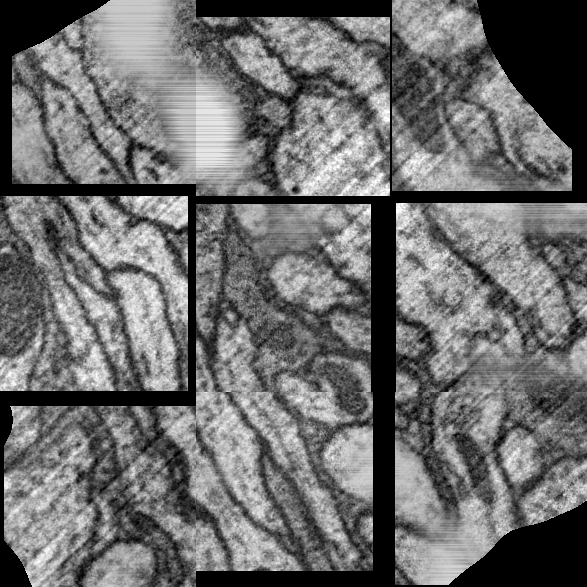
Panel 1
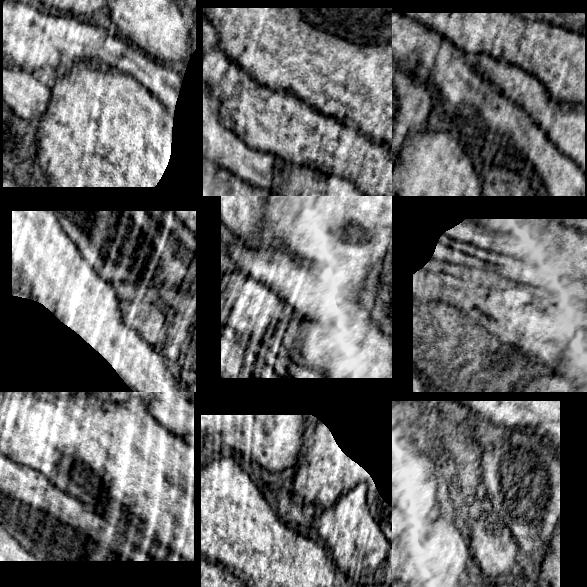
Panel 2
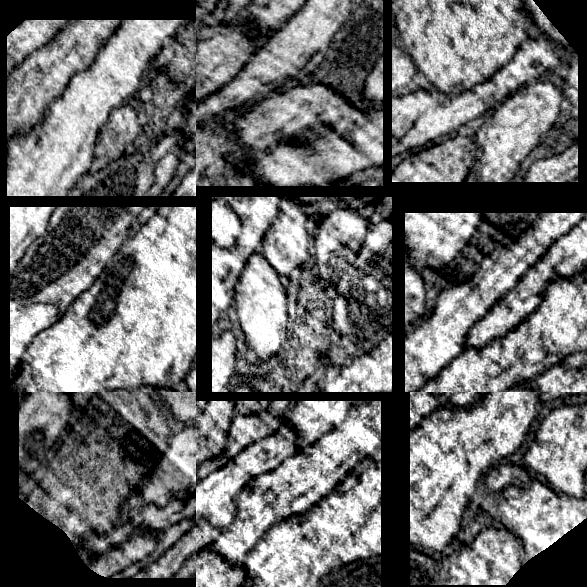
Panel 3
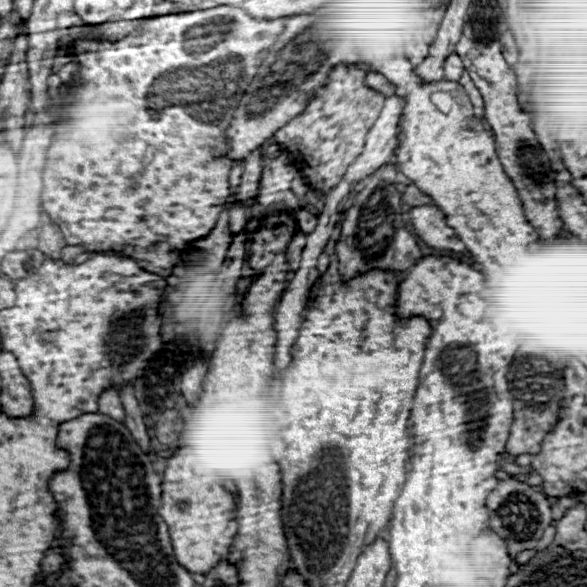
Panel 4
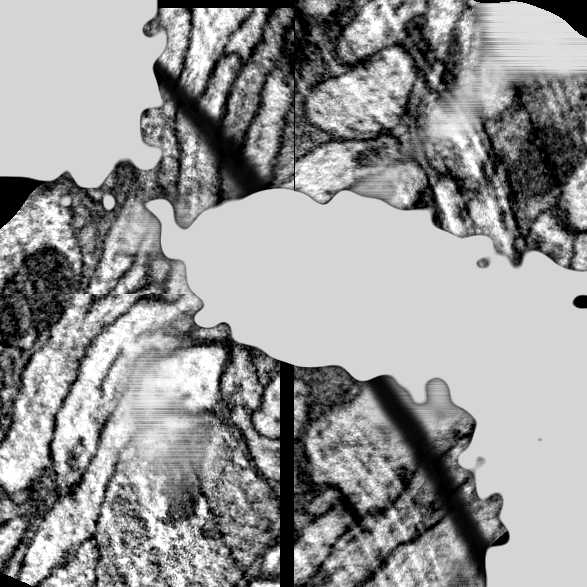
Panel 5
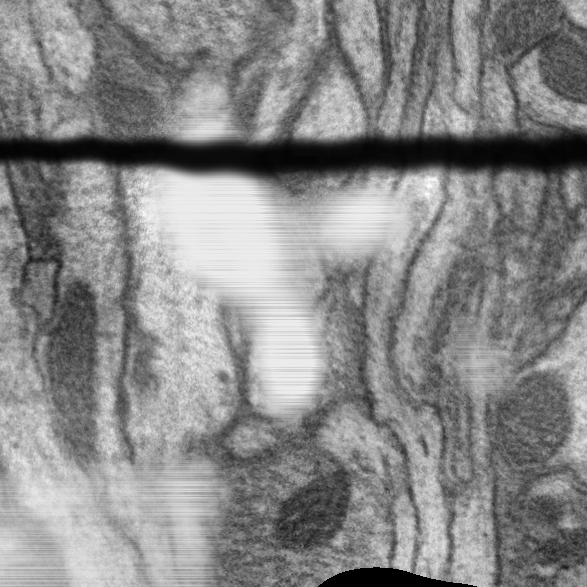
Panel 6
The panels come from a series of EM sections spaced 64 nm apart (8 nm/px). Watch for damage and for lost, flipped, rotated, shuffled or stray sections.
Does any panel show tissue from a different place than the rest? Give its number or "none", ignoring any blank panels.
4

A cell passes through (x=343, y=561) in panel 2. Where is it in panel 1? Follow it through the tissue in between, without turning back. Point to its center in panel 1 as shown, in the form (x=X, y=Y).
(x=118, y=579)

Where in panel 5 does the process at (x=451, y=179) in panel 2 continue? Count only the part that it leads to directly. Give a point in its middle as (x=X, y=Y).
(x=363, y=105)

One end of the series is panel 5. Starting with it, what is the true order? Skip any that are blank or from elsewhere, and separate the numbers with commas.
5, 1, 6, 3, 2

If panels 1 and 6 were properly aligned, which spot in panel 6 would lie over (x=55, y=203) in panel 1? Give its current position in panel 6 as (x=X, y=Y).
(x=450, y=480)

